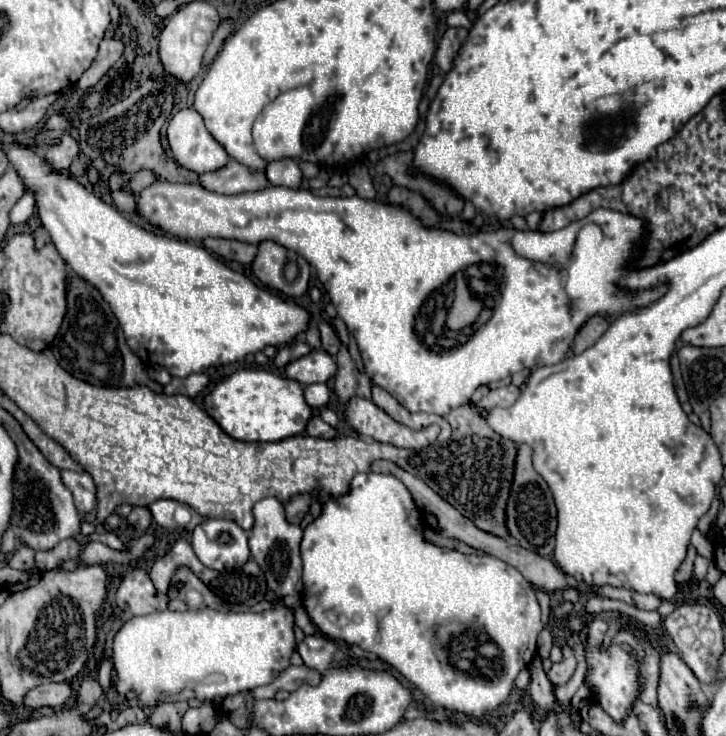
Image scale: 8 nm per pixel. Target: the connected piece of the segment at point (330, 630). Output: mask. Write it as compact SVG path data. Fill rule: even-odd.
M356 474L350 480L348 490L340 496L330 496L322 504L320 516L304 528L300 544L300 554L304 560L304 608L324 636L332 640L346 640L366 652L374 652L434 704L452 712L464 712L472 718L482 718L506 702L516 674L534 658L536 638L544 628L540 620L540 606L532 584L524 580L514 566L492 556L468 556L456 550L440 548L424 540L424 530L424 518L402 480L392 474ZM382 608L386 608L386 612L378 618ZM459 622L467 622L468 628L460 629ZM470 622L480 622L485 626L485 633L500 648L504 663L499 678L488 680L480 674L458 670L450 663L445 648L439 646L441 635L453 637L458 630L469 631L473 629Z

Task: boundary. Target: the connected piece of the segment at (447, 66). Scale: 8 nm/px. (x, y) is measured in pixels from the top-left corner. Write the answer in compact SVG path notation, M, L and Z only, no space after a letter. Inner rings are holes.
M448 28L444 32L444 36L442 36L440 44L438 44L438 50L436 50L436 62L438 62L442 72L452 70L454 58L460 52L466 38L468 38L468 30L464 30L464 28Z

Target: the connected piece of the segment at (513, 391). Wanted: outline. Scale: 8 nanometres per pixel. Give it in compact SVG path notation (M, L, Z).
M508 384L508 386L502 386L502 388L494 388L490 390L486 396L482 396L482 400L476 404L478 410L482 412L482 416L486 416L492 408L508 408L516 402L520 390L514 386L514 384Z

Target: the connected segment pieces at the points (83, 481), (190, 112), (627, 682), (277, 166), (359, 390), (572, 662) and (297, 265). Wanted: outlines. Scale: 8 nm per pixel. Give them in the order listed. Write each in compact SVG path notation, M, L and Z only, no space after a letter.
M62 470L62 482L72 492L74 504L80 512L90 513L96 506L96 485L88 472Z
M192 106L190 108L180 108L172 114L172 118L168 122L168 144L170 144L174 160L180 166L184 166L184 168L188 168L196 174L208 172L208 170L218 170L228 162L226 150L210 136L210 132L204 126L204 118Z
M610 646L610 650L586 650L586 662L588 662L588 682L592 700L598 702L614 720L622 720L628 714L628 708L632 706L632 700L636 700L638 692L638 668L636 668L636 656L626 654L620 646Z
M278 160L268 164L266 168L266 178L272 186L286 186L286 188L300 188L302 184L302 172L296 164L296 160Z
M340 348L338 356L338 372L334 378L334 392L342 404L348 404L354 396L370 398L370 378L366 372L358 370L354 358L348 354L348 348Z
M564 646L562 652L564 652L564 660L558 662L558 664L552 664L552 668L548 670L548 678L550 678L550 682L552 682L554 686L566 684L566 682L572 678L574 668L576 668L576 658L574 658L572 650L570 650L568 646Z
M272 240L258 244L252 272L260 282L288 296L302 296L310 282L310 264L306 258Z

